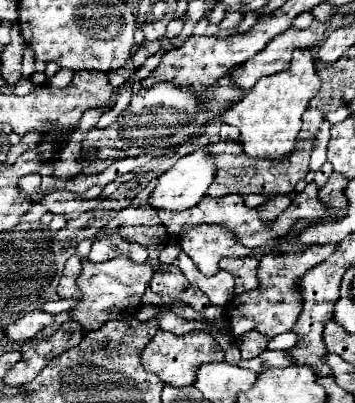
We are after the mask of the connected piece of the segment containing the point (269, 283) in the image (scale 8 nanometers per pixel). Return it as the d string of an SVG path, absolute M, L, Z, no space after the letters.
M315 245L305 249L303 253L267 253L261 257L259 263L259 289L235 295L227 305L227 317L229 317L229 329L231 333L245 335L247 331L257 329L259 333L273 337L285 331L291 331L299 313L301 313L301 299L299 297L299 277L303 277L309 269L313 269L317 263L325 261L335 251L335 245Z

